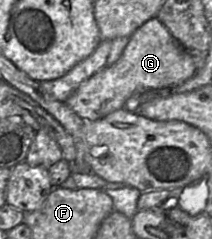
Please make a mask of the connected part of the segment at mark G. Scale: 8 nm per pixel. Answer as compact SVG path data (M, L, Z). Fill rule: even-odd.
M157 16L146 21L129 37L127 46L116 63L106 66L84 81L66 103L82 119L96 120L123 109L126 101L134 94L180 85L195 73L192 56Z

